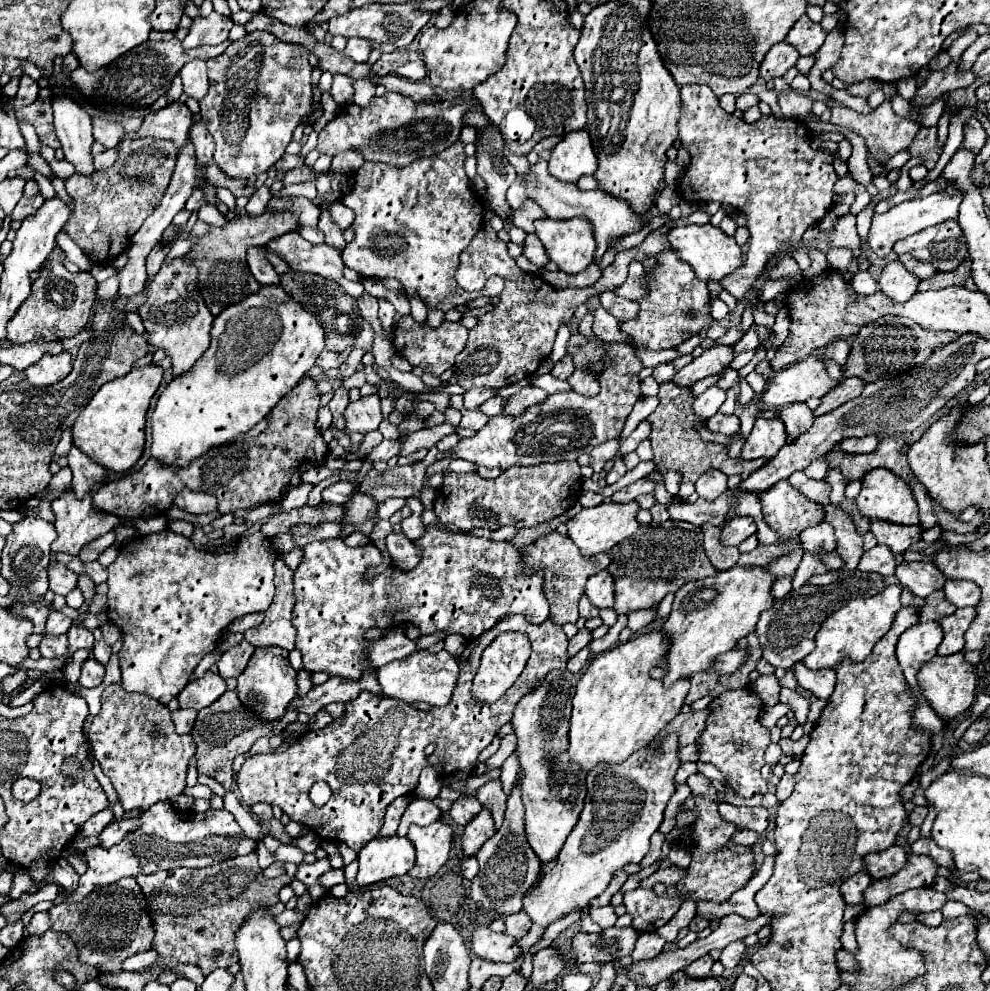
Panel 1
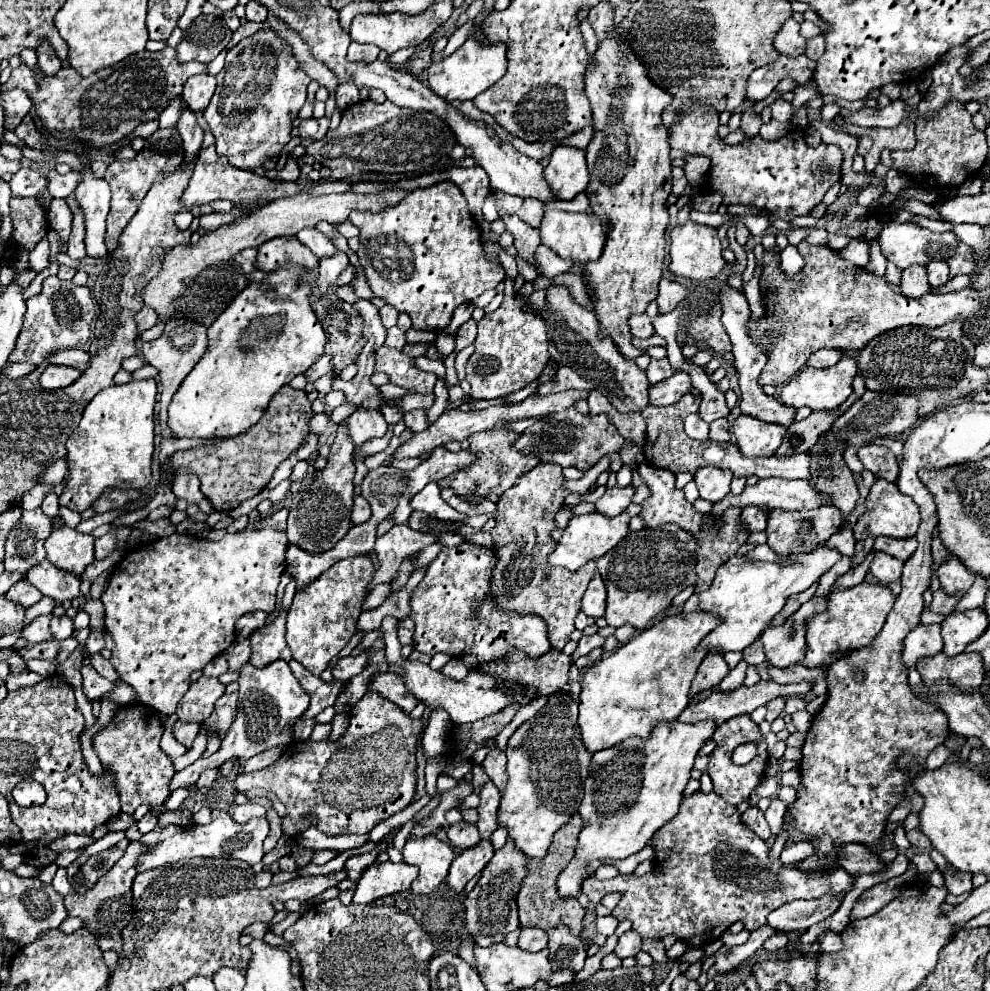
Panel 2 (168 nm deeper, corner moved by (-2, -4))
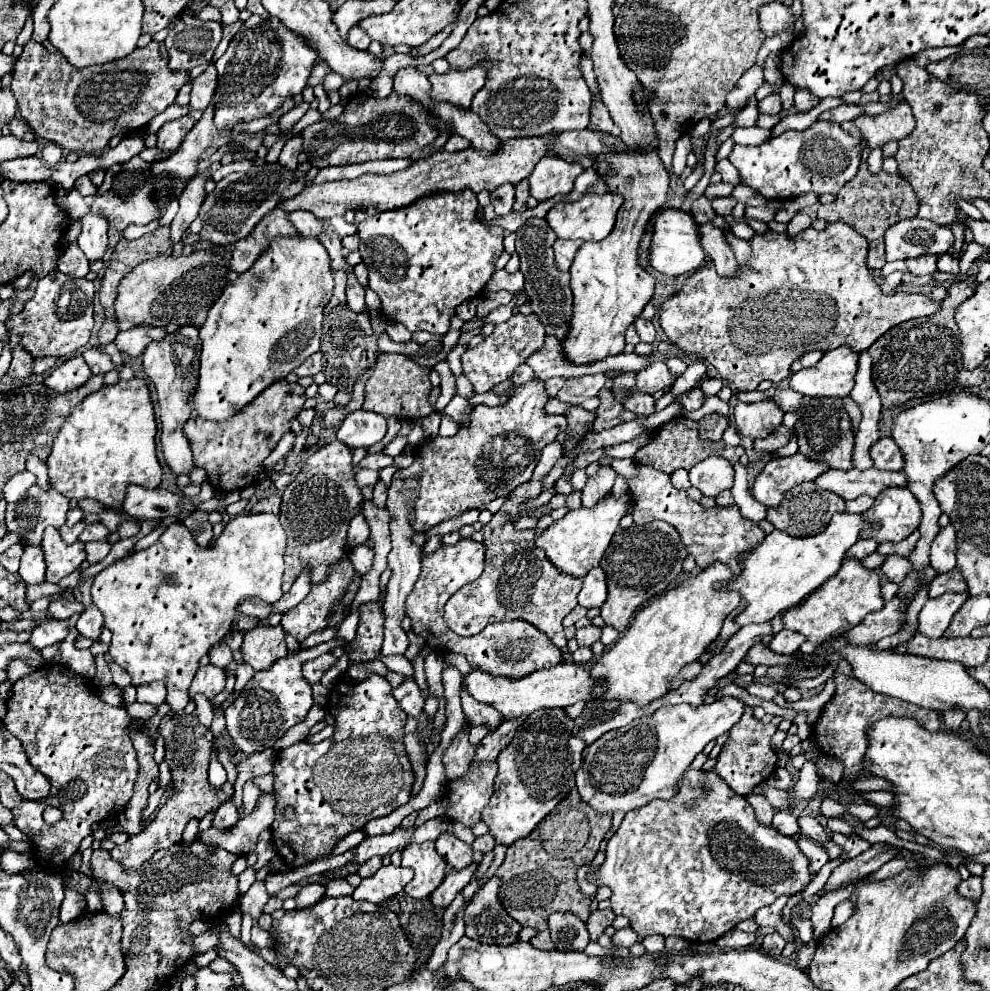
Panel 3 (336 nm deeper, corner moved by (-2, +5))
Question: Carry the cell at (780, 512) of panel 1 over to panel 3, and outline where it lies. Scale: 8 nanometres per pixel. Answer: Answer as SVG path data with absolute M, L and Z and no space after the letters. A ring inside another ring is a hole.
M807 482L803 486L797 486L793 490L789 490L779 506L769 508L765 520L771 522L781 532L787 532L791 536L803 536L805 538L805 536L815 536L823 528L827 528L831 516L837 514L837 512L845 512L845 500L839 498L837 494L831 494L827 490L815 488L813 482Z

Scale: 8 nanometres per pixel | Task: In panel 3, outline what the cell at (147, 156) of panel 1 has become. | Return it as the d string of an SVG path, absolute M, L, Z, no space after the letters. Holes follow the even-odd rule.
M183 116L179 120L165 122L157 130L157 148L163 152L163 158L171 156L183 144L183 138L187 136L187 132L191 130L193 124L195 124L195 120L191 116Z

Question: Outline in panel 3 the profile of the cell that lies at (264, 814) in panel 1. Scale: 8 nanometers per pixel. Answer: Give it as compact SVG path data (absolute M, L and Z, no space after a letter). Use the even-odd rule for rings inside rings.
M229 798L227 802L223 802L223 806L219 806L219 812L215 812L213 826L217 826L217 828L229 828L237 820L239 820L239 810L237 810L233 798Z

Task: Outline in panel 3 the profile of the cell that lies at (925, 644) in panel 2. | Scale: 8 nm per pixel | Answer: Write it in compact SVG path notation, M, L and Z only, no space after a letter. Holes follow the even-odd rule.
M947 592L939 598L929 598L923 610L919 612L919 634L935 640L941 638L943 632L947 630L953 614L963 606L967 600L967 592L963 594L953 594Z

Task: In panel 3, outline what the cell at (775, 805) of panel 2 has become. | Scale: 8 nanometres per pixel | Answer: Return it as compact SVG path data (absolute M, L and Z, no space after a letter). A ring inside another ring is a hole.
M777 810L773 816L773 828L785 836L793 836L799 832L797 816L793 816L789 810Z

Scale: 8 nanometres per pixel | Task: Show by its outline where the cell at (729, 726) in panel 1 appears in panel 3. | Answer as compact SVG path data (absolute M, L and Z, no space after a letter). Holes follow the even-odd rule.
M747 706L741 720L731 728L729 738L725 746L721 748L721 754L715 764L715 772L727 782L731 790L735 790L741 796L751 794L755 786L759 786L773 770L777 764L777 754L771 748L771 736L775 734L777 726L775 724L763 724L753 716L753 708Z

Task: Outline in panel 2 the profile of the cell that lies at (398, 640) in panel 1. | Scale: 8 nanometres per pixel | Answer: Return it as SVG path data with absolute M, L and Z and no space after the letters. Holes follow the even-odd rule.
M363 651L363 655L359 657L343 657L337 661L337 665L331 667L331 673L333 673L333 679L339 679L339 681L349 681L351 677L359 675L365 665L367 665L367 657L369 657L369 651Z

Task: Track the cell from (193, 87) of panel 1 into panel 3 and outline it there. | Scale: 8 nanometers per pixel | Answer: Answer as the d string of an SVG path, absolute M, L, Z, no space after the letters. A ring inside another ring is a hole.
M207 66L205 72L201 72L197 78L193 78L193 88L191 88L191 102L189 108L195 110L205 110L213 98L215 86L217 86L217 70L215 66Z

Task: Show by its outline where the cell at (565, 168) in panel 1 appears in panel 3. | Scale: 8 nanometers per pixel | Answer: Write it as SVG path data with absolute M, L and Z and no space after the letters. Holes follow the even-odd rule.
M561 156L541 158L539 166L535 166L535 170L529 176L529 194L539 202L559 194L565 196L573 190L573 182L583 170L585 168L581 164L569 162Z

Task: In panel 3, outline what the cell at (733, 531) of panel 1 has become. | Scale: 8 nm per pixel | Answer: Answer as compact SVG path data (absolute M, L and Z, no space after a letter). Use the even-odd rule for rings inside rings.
M793 454L781 460L771 460L757 476L751 494L757 502L765 504L767 508L775 508L783 502L787 490L795 488L797 484L815 480L825 470L827 470L825 464L811 462L801 454Z

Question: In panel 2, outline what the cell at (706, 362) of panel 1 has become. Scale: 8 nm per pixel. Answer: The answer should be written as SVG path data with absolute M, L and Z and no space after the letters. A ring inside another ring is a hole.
M675 373L675 375L651 385L649 389L651 389L651 405L667 407L691 391L691 381L689 381L687 373Z

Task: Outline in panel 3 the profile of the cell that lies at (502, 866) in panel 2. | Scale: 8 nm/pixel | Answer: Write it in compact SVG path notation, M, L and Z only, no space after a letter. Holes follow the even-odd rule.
M489 878L465 906L465 934L483 944L513 944L521 924L511 920L499 902L499 880Z

